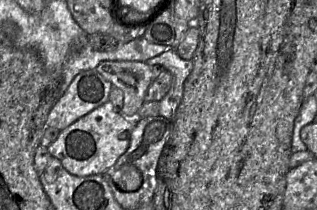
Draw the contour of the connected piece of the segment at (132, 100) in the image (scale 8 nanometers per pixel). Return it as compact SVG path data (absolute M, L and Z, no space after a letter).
M102 61L96 71L123 92L120 113L136 117L152 82L151 66L140 61Z

